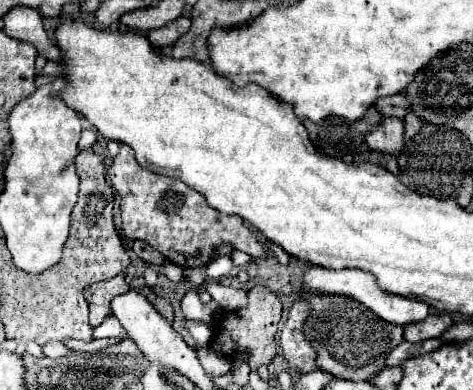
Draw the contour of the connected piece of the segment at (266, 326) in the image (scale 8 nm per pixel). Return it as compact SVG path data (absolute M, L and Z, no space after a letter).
M253 286L247 292L247 306L235 312L223 312L221 320L213 324L213 342L211 348L225 356L227 360L235 360L237 354L245 354L245 362L251 370L257 370L261 364L269 364L275 356L275 334L281 320L281 302L269 292L265 286Z

